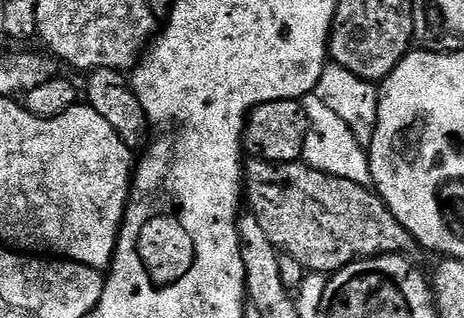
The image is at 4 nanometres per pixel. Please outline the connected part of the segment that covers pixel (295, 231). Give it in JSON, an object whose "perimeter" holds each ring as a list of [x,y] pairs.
{"perimeter":[[[252,159],[244,168],[242,187],[246,192],[247,210],[258,217],[266,237],[270,237],[281,256],[298,261],[305,272],[335,273],[359,258],[375,259],[381,253],[403,252],[403,247],[410,243],[408,230],[394,217],[394,213],[388,211],[388,206],[380,200],[375,190],[316,171],[303,161],[267,163]]]}

